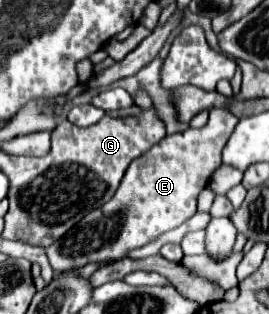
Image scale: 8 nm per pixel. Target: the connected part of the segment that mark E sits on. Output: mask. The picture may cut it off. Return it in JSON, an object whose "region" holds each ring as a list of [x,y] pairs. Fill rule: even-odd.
{"region":[[[212,107],[210,119],[202,129],[166,135],[142,157],[134,159],[114,197],[104,207],[84,215],[68,235],[46,247],[48,261],[56,273],[78,269],[88,263],[112,263],[126,257],[132,249],[156,241],[162,233],[176,229],[196,213],[198,193],[208,185],[212,173],[222,165],[222,149],[234,131],[238,117],[230,107]]]}

